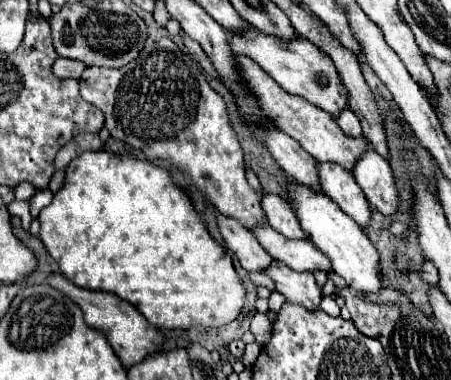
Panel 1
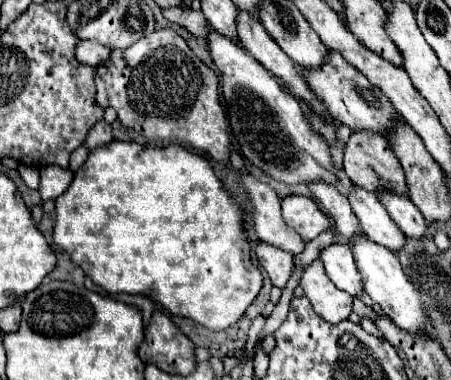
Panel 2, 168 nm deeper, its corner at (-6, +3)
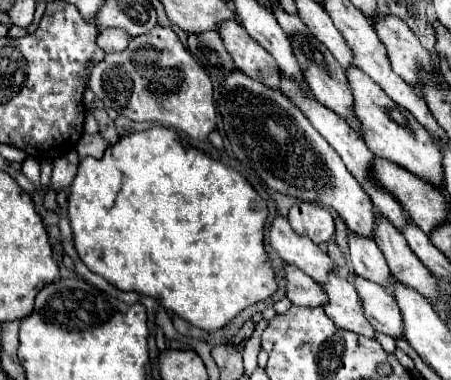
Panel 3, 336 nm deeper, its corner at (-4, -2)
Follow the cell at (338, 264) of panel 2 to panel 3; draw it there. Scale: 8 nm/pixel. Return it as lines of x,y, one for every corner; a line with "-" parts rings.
360,275
352,277
352,285
360,297
364,315
368,317
368,321
372,321
372,327
390,337
402,337
400,311
396,309
392,295
382,285
366,281

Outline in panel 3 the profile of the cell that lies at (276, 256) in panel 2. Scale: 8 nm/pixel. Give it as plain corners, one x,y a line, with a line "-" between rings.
284,263
284,275
286,275
286,297
294,305
324,305
324,291
312,277
308,277
306,273
288,263

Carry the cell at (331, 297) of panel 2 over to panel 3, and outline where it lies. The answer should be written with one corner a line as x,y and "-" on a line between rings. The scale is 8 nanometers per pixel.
330,271
328,281
320,287
328,295
328,303
322,305
324,313
334,321
336,327
342,327
366,337
374,335
374,329
364,317
356,291
352,289
352,283
348,279
342,279
334,271

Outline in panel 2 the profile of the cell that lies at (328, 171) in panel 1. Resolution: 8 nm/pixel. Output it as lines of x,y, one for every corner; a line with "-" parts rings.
354,188
352,194
350,194
350,206
354,210
354,214
358,216
362,228
364,228
364,234
388,248
390,252
400,252
406,244
406,236
402,234
402,230
392,222
392,218
388,216
386,208
382,206
382,202
378,200
376,194
368,192
368,190
362,190
362,188

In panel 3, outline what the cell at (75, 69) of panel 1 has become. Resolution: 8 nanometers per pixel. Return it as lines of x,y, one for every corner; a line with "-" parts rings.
106,29
104,33
98,35
96,47
102,49
104,53
118,53
128,45
130,37
124,37
124,33
116,33
116,29

